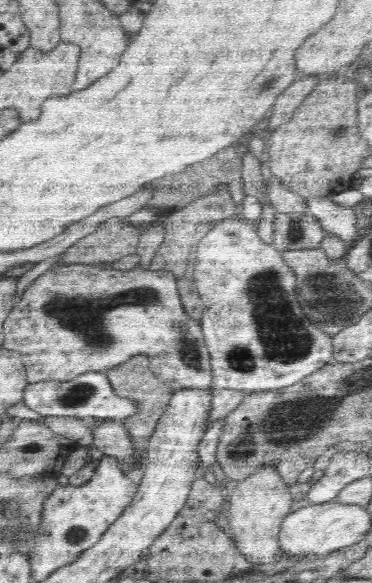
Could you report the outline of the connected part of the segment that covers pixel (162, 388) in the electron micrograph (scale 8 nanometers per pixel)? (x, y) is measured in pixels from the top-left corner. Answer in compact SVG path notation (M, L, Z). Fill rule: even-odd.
M143 354L129 360L129 362L125 362L123 365L115 366L113 370L107 370L106 374L107 379L109 379L109 383L111 383L111 387L113 387L113 391L117 396L120 396L121 398L132 398L139 404L137 414L129 416L123 423L132 440L134 456L139 458L139 464L135 467L125 467L124 464L121 464L124 474L129 475L132 470L142 468L146 444L149 442L155 427L157 427L158 421L165 413L168 402L175 391L175 384L160 382L150 370L149 358Z

